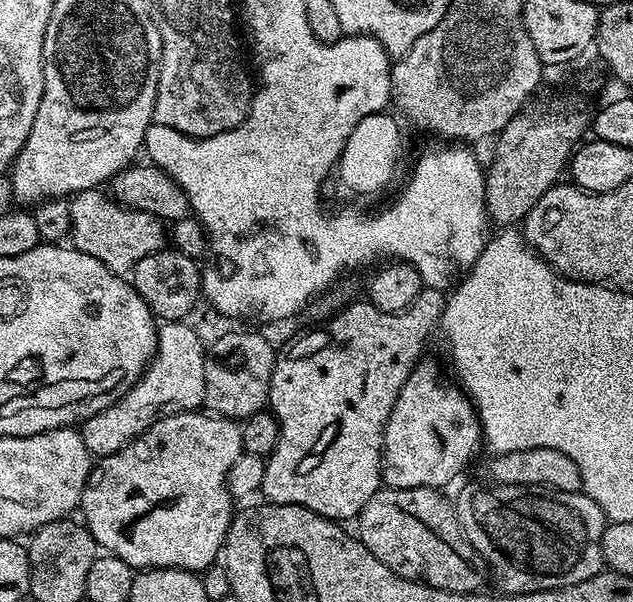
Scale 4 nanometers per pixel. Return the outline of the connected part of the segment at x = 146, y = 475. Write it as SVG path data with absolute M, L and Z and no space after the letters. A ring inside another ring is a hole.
M208 411L175 413L169 417L163 417L161 421L156 421L145 433L141 433L128 445L122 446L118 452L99 458L93 464L92 473L88 477L86 487L82 491L78 506L79 512L81 514L84 512L82 521L87 528L88 534L96 540L97 546L105 554L122 559L122 563L126 563L133 571L143 571L145 569L185 569L197 575L203 574L205 569L217 564L224 548L224 537L228 533L228 528L232 525L234 502L228 493L228 472L230 467L234 467L234 459L238 459L238 455L244 452L240 431L241 426L230 417L213 415Z

